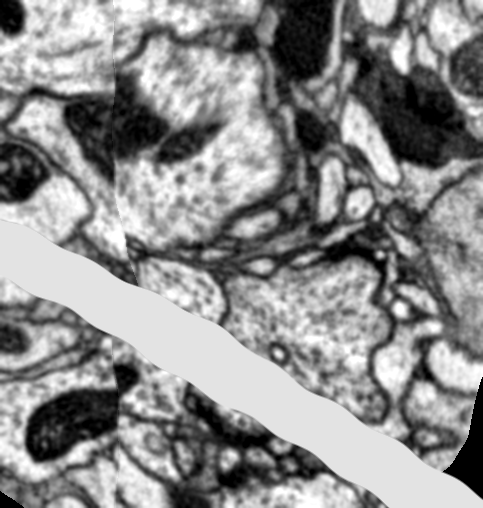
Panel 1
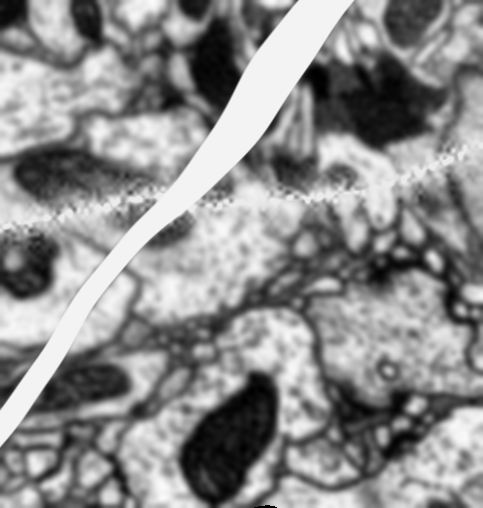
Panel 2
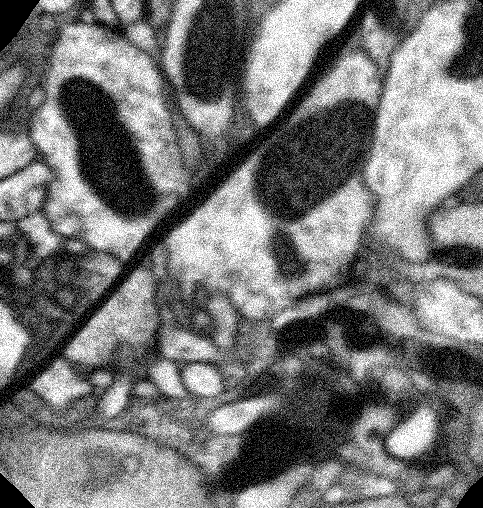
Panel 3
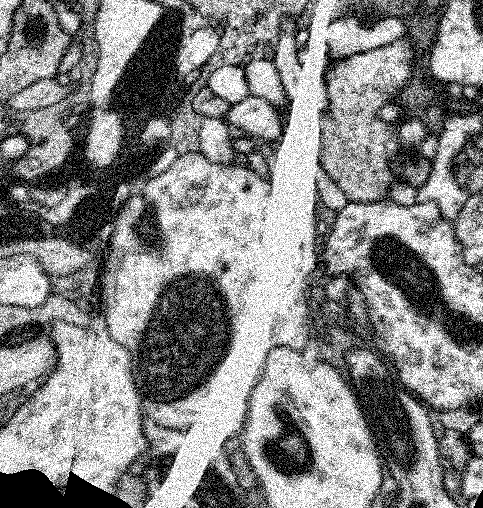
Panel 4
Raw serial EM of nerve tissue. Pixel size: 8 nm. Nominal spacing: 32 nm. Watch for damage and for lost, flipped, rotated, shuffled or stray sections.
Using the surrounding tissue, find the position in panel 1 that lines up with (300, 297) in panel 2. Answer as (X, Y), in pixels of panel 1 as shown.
(226, 273)

